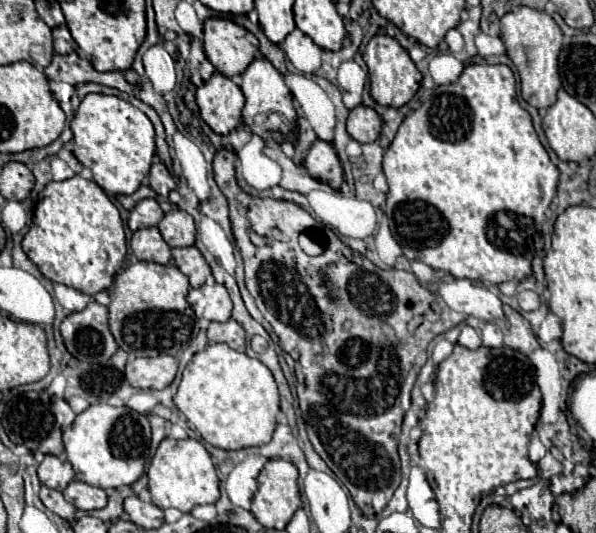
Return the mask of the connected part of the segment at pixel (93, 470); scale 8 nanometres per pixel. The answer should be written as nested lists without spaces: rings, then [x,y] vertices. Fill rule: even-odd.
[[[92,404],[76,416],[72,426],[64,430],[64,448],[68,462],[76,472],[76,478],[104,490],[134,484],[144,474],[144,454],[148,446],[150,424],[146,416],[134,412],[132,422],[132,410],[126,406],[116,408],[110,404]]]

